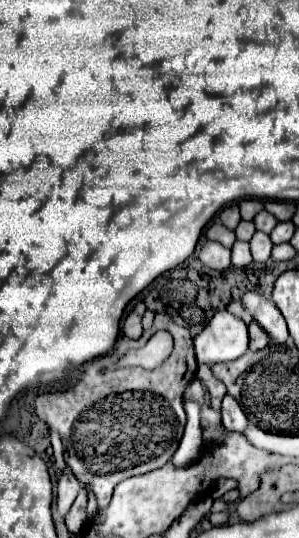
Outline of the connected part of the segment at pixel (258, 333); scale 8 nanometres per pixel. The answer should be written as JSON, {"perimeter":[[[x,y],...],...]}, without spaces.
{"perimeter":[[[250,322],[250,326],[248,326],[248,336],[250,336],[250,350],[252,352],[266,348],[270,342],[266,332],[262,332],[262,328],[258,328],[258,324],[254,324],[254,322]]]}

